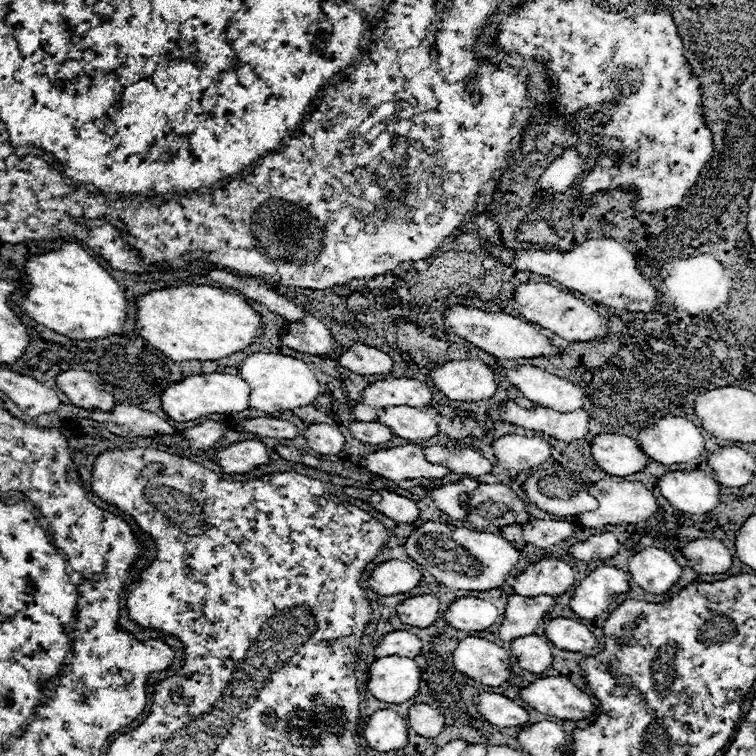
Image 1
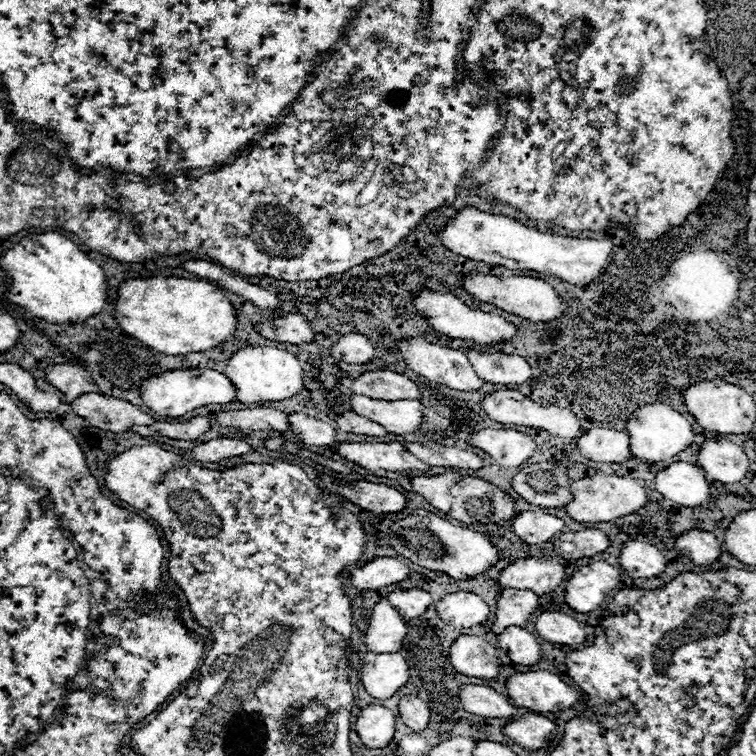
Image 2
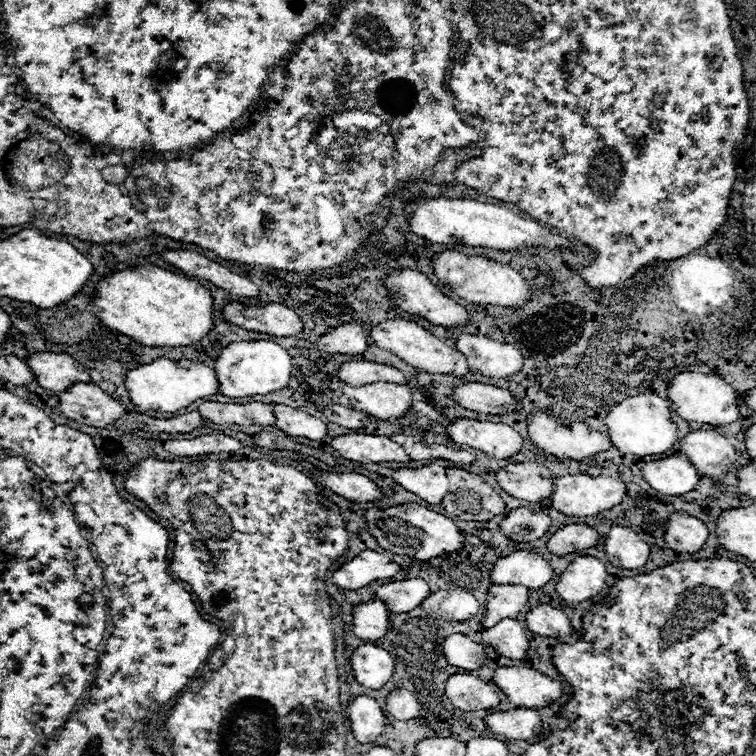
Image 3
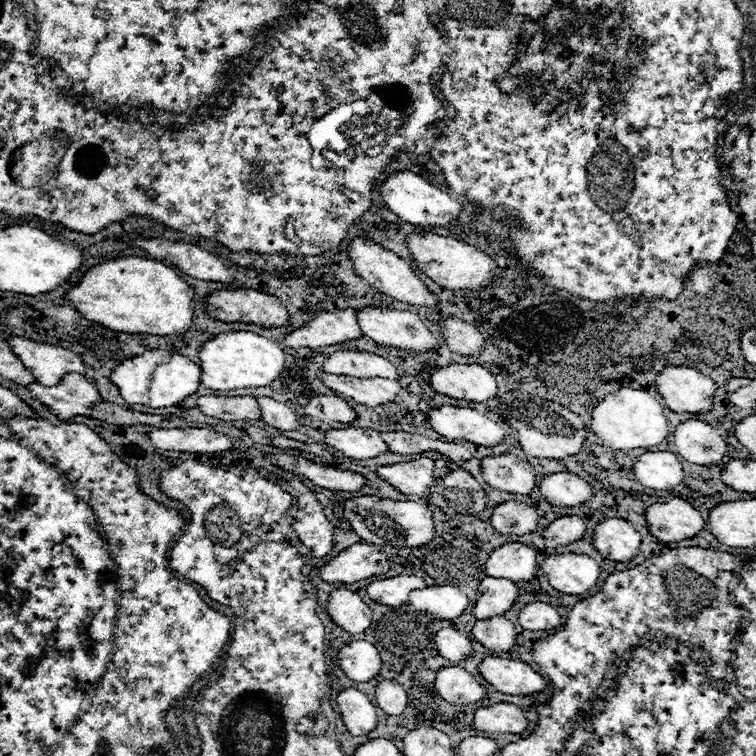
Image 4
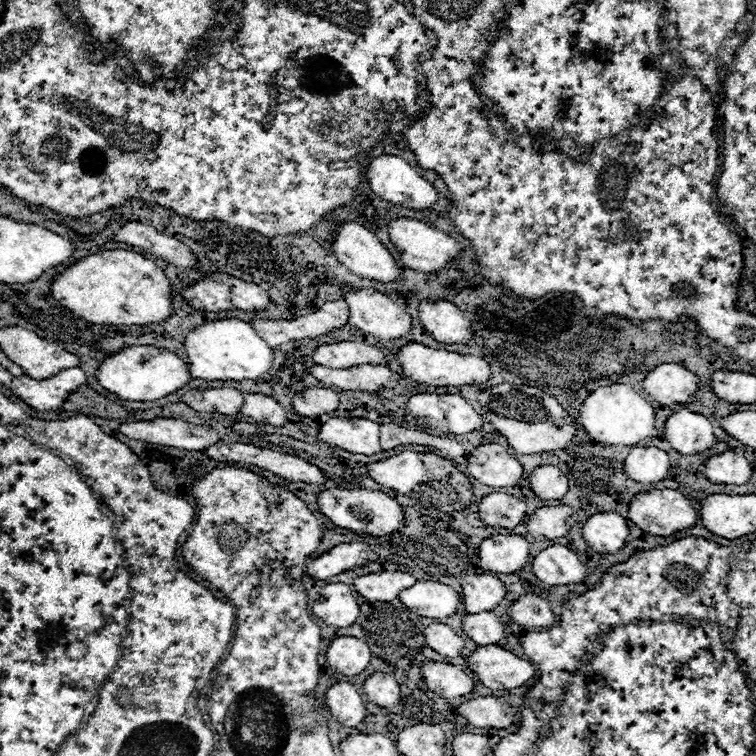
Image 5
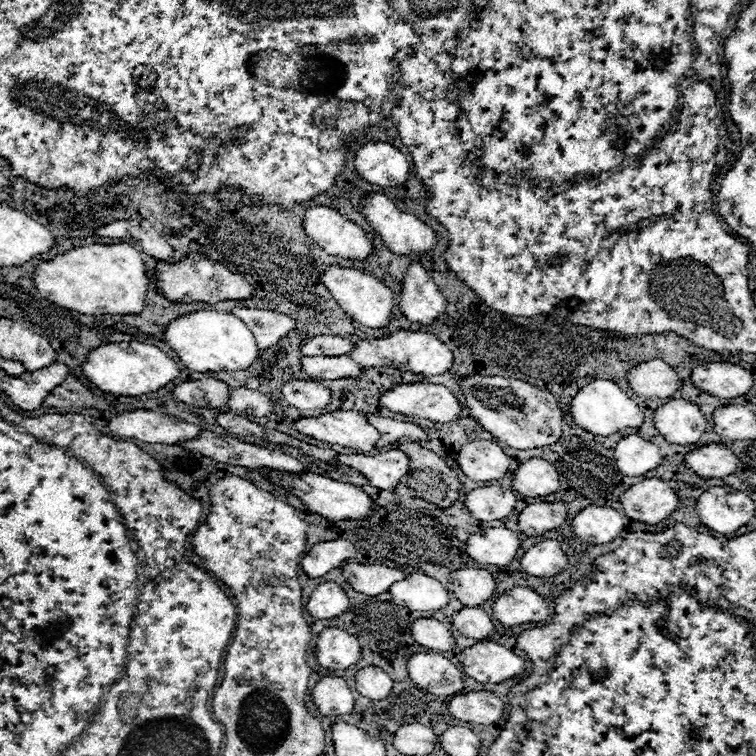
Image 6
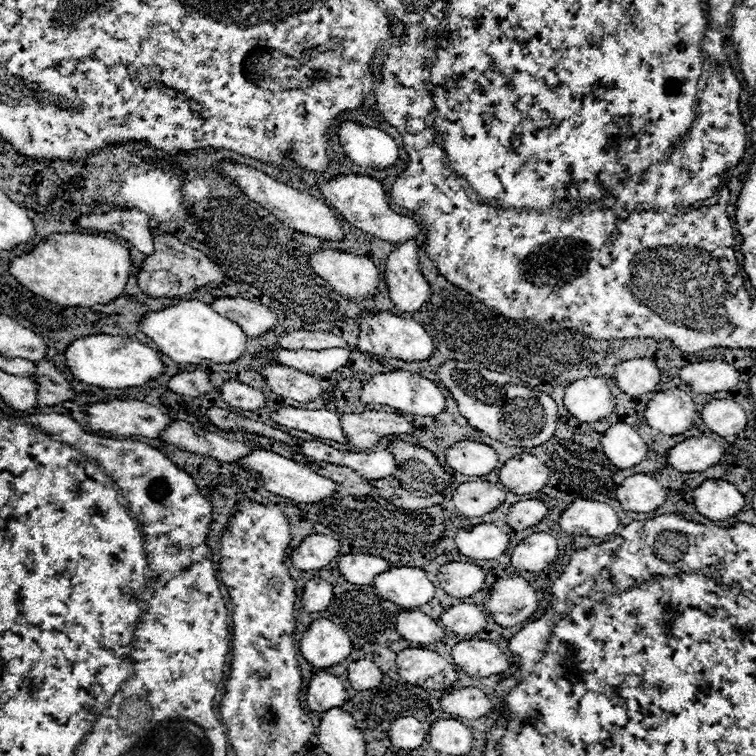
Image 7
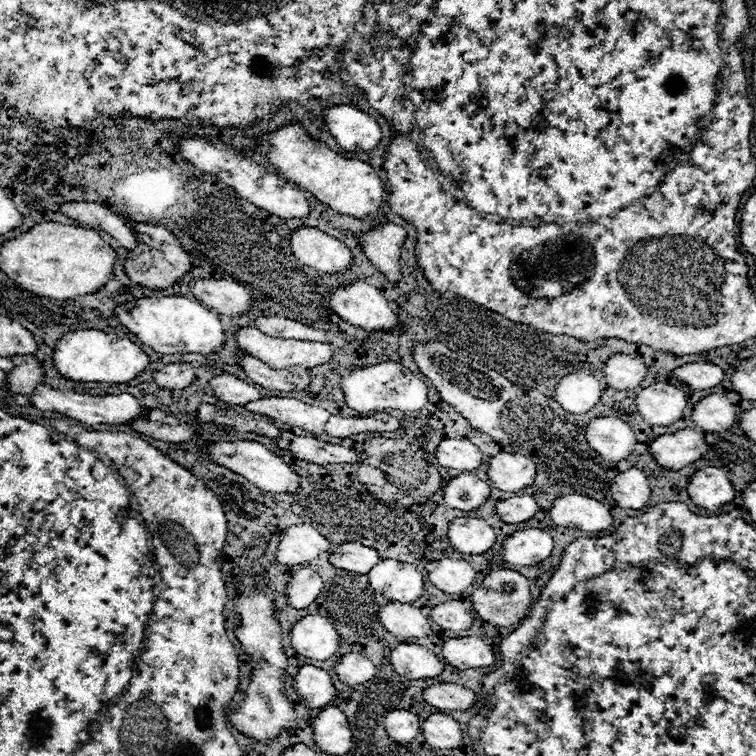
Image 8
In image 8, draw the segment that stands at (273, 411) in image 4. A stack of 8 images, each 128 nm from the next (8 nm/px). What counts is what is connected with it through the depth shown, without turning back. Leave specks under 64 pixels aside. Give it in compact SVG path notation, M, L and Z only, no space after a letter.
M222 374L222 376L216 376L210 380L210 386L212 386L212 392L216 398L220 398L222 402L226 404L240 404L240 406L246 406L248 402L252 400L258 400L262 398L260 390L252 384L246 384L230 374Z

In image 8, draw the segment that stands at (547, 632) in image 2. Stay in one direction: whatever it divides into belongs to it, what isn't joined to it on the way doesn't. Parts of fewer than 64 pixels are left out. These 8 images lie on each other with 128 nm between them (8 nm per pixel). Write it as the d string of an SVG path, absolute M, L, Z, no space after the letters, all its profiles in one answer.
M496 570L492 574L488 574L478 588L474 588L472 596L470 596L470 602L472 602L472 608L476 610L476 614L490 622L492 626L498 626L498 628L506 628L506 626L512 626L512 624L518 624L520 620L524 620L528 616L528 608L532 604L532 594L530 594L530 586L528 586L528 580L520 574L520 572L514 572L514 570Z

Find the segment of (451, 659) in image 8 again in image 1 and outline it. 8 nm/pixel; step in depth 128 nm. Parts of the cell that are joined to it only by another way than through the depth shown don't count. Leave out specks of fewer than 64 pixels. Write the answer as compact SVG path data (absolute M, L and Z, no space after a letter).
M548 676L520 690L520 698L534 710L562 720L584 720L594 712L592 698L564 676Z

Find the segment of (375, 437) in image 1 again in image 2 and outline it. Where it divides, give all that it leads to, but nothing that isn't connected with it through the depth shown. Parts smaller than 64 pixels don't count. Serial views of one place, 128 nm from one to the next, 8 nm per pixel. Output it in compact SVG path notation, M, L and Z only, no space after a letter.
M344 412L336 418L336 424L340 430L344 432L352 432L352 434L364 434L364 436L386 436L388 432L384 430L384 426L372 422L370 418L364 418L356 412Z

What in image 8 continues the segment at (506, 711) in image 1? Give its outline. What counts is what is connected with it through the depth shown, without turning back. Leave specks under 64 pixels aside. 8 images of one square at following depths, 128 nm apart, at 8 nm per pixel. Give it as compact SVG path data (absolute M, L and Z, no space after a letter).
M398 644L390 654L390 662L394 672L408 680L436 678L444 672L444 662L440 662L434 652L418 644Z

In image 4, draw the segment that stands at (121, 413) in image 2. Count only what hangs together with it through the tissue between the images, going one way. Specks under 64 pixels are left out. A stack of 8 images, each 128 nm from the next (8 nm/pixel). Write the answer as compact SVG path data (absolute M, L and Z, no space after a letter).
M66 374L62 382L54 388L44 388L38 382L30 384L28 390L40 398L44 406L52 410L60 420L68 420L74 416L88 416L90 418L90 406L100 402L102 396L98 390L80 374Z

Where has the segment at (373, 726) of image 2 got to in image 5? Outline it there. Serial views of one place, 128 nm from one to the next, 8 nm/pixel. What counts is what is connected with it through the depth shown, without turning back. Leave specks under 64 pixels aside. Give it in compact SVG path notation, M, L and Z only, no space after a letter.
M338 682L328 688L326 706L330 708L332 716L346 728L356 728L366 718L366 706L362 702L362 696L358 688L348 682Z

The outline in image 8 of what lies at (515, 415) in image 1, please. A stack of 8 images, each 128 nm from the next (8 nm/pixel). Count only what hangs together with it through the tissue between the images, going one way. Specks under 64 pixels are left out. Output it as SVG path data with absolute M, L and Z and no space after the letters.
M354 282L348 288L334 290L330 306L342 320L362 330L392 332L402 326L402 318L388 306L380 290L366 282Z

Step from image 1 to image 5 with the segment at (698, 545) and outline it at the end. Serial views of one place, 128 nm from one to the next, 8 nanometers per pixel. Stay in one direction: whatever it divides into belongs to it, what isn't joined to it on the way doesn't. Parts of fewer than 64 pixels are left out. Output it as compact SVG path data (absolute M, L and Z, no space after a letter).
M650 490L636 494L628 518L644 532L668 538L680 530L692 528L698 520L698 512L692 508L690 500L676 490Z

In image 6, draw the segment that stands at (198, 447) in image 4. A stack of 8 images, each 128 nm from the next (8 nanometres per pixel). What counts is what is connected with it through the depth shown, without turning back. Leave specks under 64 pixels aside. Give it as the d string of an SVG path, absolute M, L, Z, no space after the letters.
M154 410L122 412L108 422L108 428L124 438L138 438L150 444L180 444L200 436L202 428Z

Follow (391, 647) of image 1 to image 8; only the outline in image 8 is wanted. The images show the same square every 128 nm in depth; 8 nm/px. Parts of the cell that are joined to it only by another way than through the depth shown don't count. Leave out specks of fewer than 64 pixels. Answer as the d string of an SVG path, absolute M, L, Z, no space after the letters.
M300 568L294 572L288 588L286 588L286 598L288 604L296 610L308 608L322 592L322 578L310 570L310 568Z

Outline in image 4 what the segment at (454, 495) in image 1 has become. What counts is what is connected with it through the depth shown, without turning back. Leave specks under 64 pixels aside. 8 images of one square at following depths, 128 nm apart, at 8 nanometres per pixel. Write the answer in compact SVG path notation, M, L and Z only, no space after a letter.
M422 456L412 462L378 466L376 474L406 496L416 494L420 498L430 498L430 484L434 482L434 460Z

